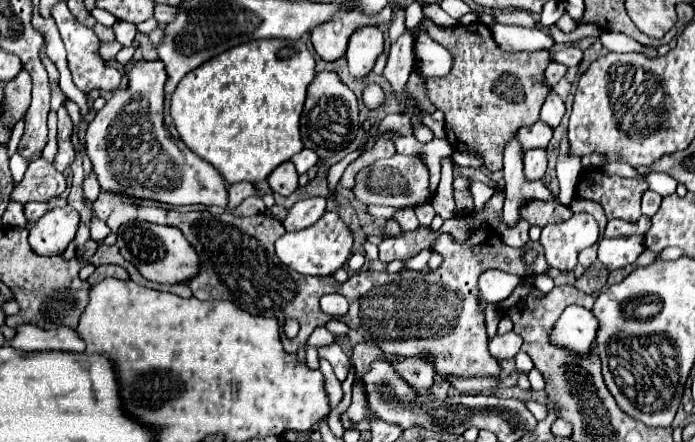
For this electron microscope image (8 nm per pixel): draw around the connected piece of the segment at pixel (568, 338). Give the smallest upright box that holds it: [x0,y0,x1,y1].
[550,305,600,357]

